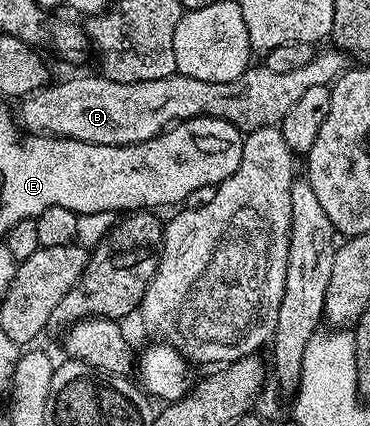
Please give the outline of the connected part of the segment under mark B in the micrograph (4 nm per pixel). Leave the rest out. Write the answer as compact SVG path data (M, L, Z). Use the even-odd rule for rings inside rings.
M316 50L315 56L302 69L290 73L273 73L265 65L248 66L241 77L233 77L233 81L197 81L197 77L185 77L173 74L161 77L157 81L137 81L122 83L112 79L104 79L102 74L79 75L76 79L67 79L64 83L56 82L41 91L34 91L18 104L17 119L28 132L36 135L55 135L58 139L85 141L93 145L137 145L141 141L149 141L157 137L169 127L183 123L186 119L197 117L217 117L229 121L240 133L256 131L262 127L274 127L289 113L289 109L308 89L316 85L331 87L339 76L349 69L349 56L344 51Z

